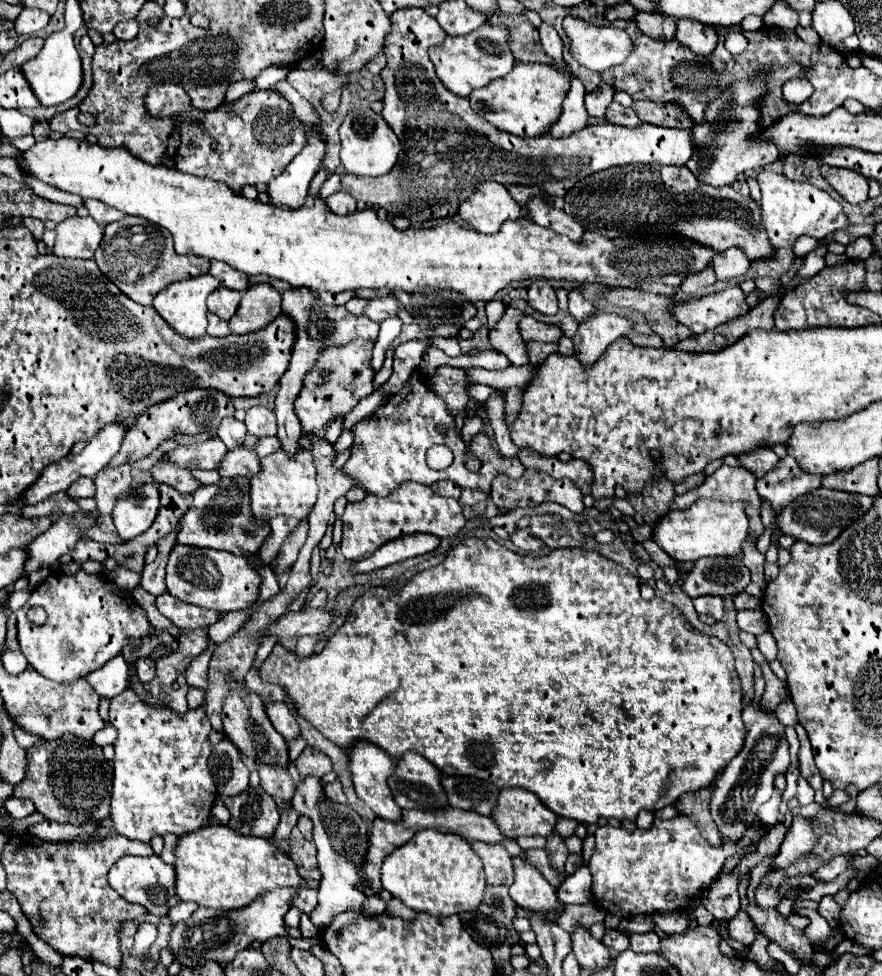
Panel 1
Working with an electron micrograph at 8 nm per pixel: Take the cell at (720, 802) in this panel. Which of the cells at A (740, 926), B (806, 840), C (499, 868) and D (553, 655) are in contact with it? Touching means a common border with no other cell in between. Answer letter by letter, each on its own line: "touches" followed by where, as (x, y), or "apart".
A: apart
B: apart
C: apart
D: touches (742, 746)

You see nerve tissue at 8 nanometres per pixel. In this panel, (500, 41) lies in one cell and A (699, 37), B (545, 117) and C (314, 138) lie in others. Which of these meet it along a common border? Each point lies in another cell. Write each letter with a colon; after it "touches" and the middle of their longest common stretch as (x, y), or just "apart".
A: apart
B: touches (492, 80)
C: apart

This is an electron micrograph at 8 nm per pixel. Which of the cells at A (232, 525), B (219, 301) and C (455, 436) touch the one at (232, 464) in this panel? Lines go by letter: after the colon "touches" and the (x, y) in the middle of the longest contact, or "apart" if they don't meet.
A: touches (236, 476)
B: apart
C: apart

